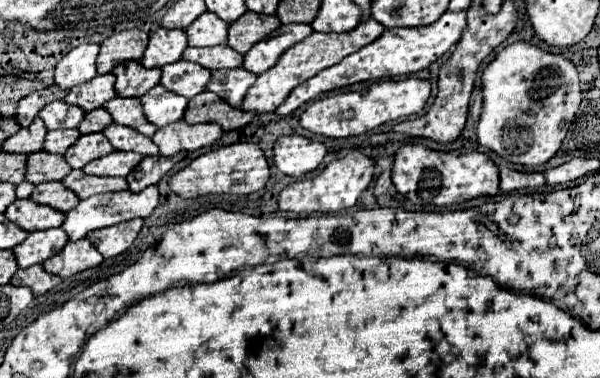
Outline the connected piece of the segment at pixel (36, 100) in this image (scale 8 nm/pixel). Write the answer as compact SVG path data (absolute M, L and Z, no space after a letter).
M50 85L50 87L42 89L42 91L34 91L34 93L26 95L26 97L22 97L20 103L18 103L18 111L16 111L18 123L22 127L28 127L44 105L48 105L54 99L62 99L66 93L68 93L68 89L60 89L58 85Z

